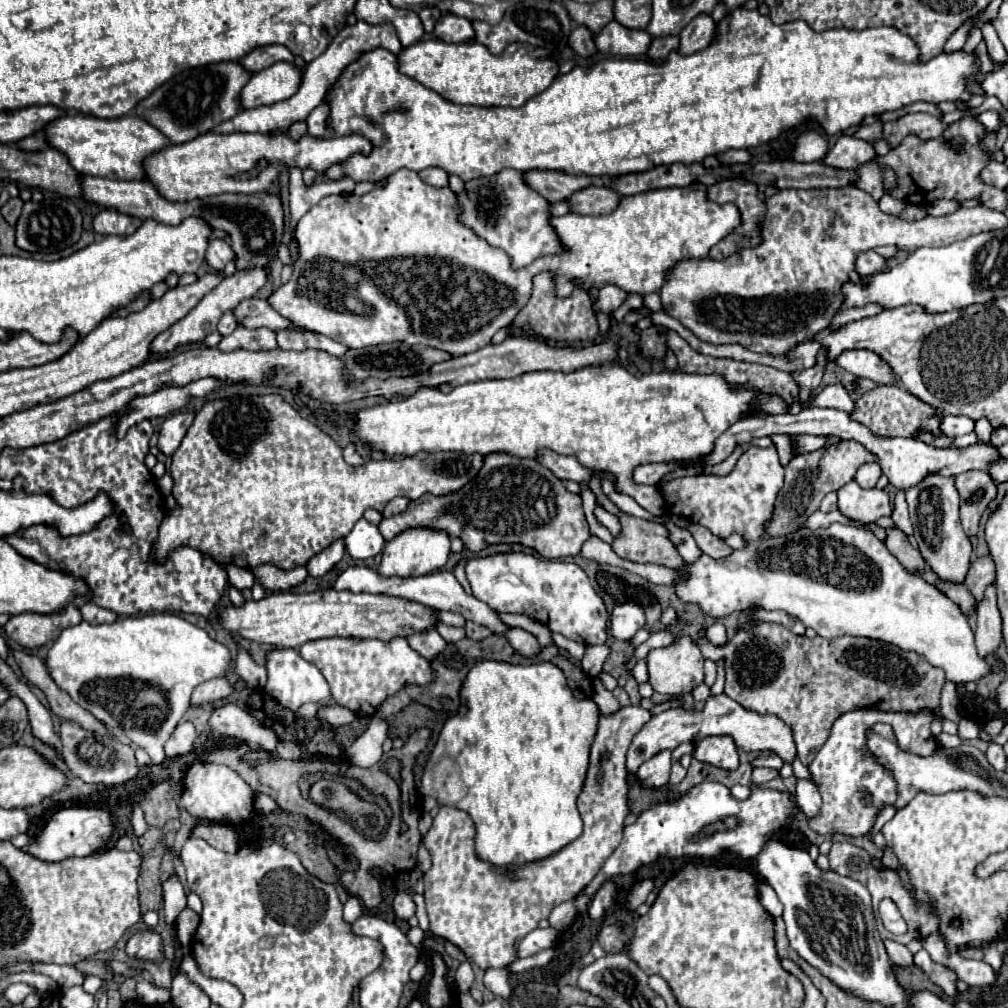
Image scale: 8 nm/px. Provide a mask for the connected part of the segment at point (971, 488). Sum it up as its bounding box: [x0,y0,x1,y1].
[955,471,997,537]

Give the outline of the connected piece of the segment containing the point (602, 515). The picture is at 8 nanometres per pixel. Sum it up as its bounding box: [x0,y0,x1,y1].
[595,505,621,535]

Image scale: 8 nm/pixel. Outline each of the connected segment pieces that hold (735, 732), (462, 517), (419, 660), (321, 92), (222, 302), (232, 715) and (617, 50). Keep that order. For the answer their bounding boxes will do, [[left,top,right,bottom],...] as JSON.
[[627,695,797,773],[379,453,591,559],[299,637,435,717],[213,21,403,133],[151,269,267,355],[209,705,277,751],[595,21,651,57]]

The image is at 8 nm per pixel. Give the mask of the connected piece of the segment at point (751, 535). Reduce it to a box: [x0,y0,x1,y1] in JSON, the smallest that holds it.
[661,447,785,541]

